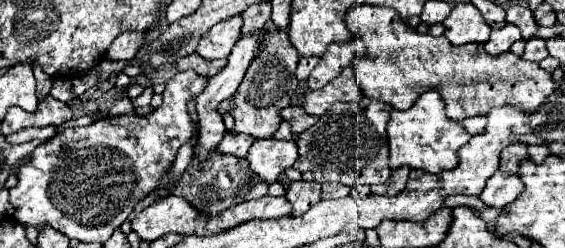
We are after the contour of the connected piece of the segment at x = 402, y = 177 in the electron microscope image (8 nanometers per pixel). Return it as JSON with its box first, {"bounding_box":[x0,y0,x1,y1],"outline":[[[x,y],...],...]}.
{"bounding_box":[370,167,410,195],"outline":[[[400,167],[400,169],[394,169],[390,179],[382,185],[370,186],[371,193],[378,193],[378,195],[398,195],[404,187],[406,187],[406,181],[408,181],[408,173],[410,173],[410,167]]]}

